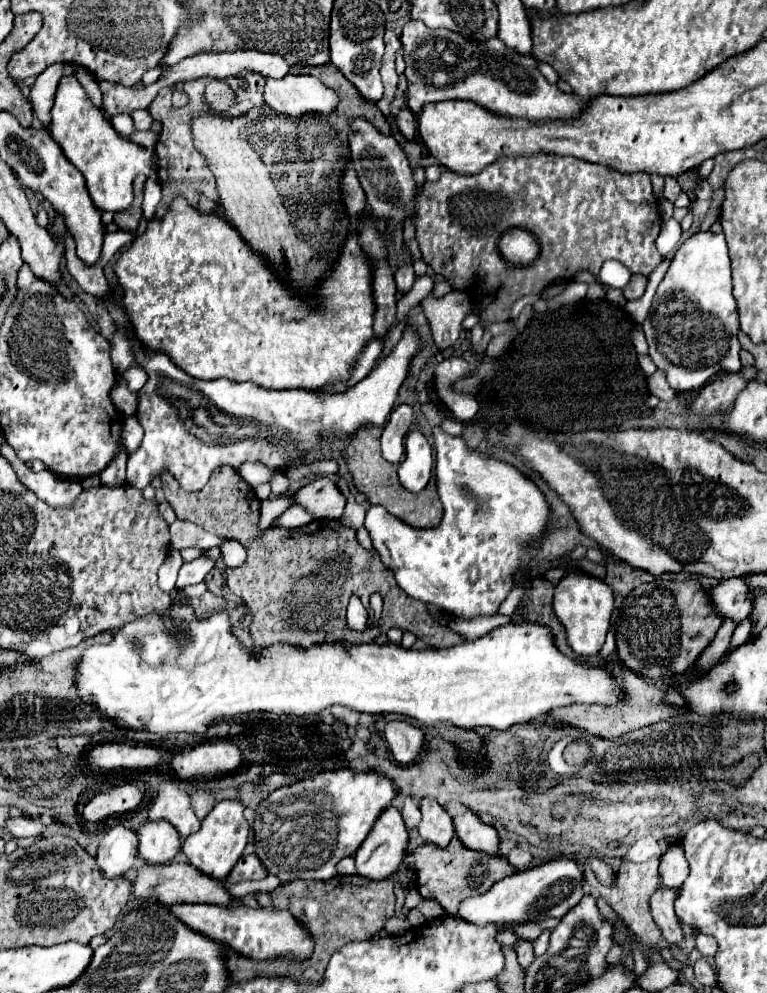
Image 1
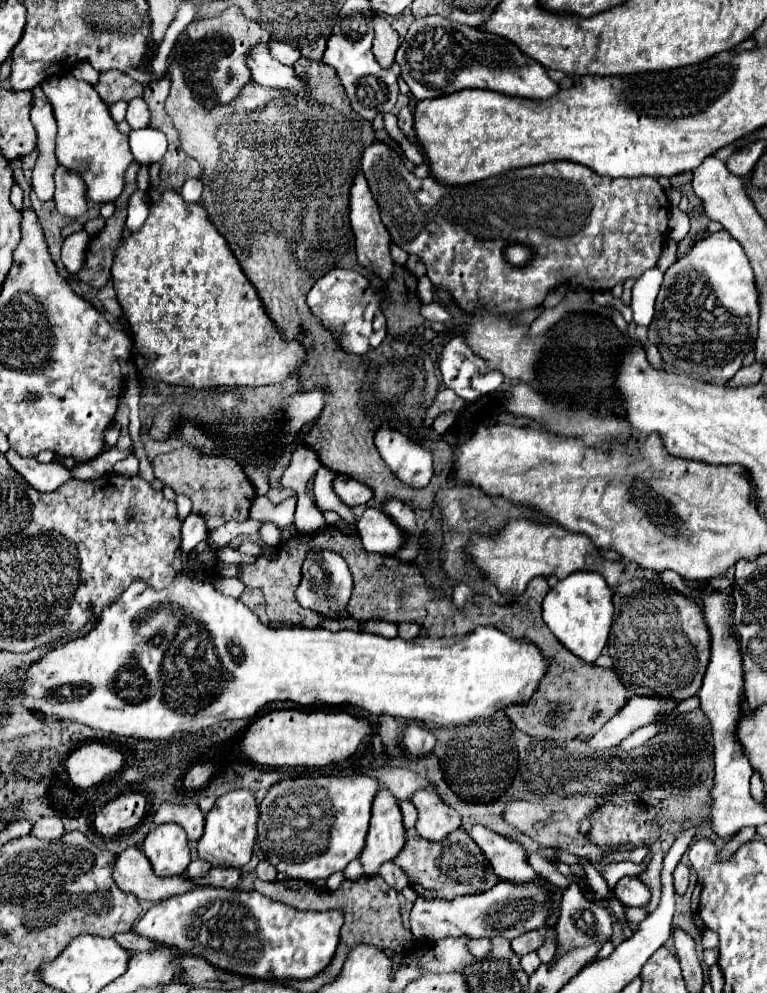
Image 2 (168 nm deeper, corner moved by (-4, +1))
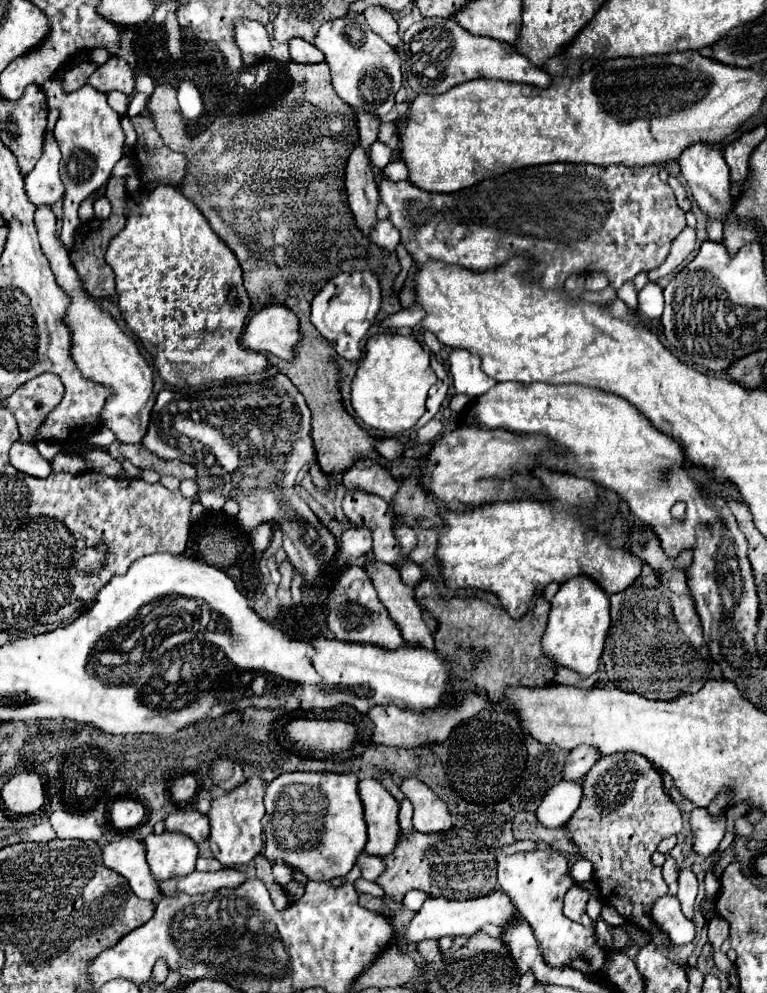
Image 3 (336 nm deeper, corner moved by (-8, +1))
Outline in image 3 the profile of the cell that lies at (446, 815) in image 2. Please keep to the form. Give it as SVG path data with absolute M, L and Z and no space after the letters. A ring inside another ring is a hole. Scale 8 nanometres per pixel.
M404 779L400 785L400 791L410 799L414 805L414 817L412 825L420 833L438 833L452 827L452 817L440 797L432 793L430 787L426 787L418 779Z

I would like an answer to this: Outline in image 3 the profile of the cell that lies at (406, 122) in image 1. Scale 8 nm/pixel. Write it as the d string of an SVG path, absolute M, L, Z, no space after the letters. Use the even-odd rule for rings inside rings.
M398 121L394 123L382 123L380 125L380 137L378 137L380 143L388 145L392 151L398 149Z

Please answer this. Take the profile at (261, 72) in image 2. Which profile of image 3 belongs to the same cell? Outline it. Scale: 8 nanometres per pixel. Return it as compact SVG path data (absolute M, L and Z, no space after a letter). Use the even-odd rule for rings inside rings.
M244 17L240 21L236 21L234 39L236 39L236 45L240 47L242 53L256 55L258 59L268 57L270 35L268 35L266 27L260 21L244 19Z

